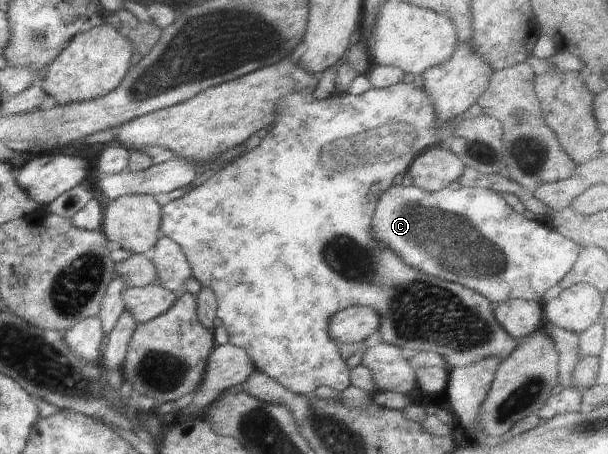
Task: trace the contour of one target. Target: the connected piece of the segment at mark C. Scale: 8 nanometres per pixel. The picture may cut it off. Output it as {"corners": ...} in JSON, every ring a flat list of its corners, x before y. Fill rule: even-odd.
{"corners":[[391,185,375,207,373,235,385,247,390,247,399,259,409,267,421,269,427,275,441,277,447,281,457,281,469,289,483,293,491,303,501,303,510,299,524,299,542,303,545,291,559,283,573,267,580,245,559,233,549,224,541,224,528,219,507,205,499,192,487,188,461,186,453,189,447,186,430,192,419,186]]}

